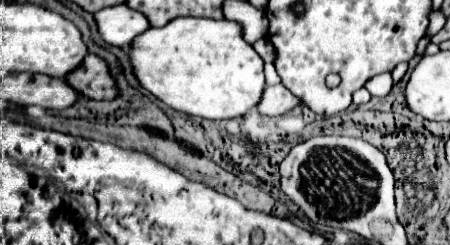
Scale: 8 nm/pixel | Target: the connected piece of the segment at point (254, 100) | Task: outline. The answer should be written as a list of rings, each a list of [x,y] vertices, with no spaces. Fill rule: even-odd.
[[[178,16],[170,20],[164,28],[148,28],[130,44],[130,64],[140,86],[162,100],[166,106],[208,120],[224,120],[246,114],[260,102],[264,90],[264,72],[262,58],[258,52],[244,42],[240,24],[230,20],[212,20],[212,18],[194,18]]]

